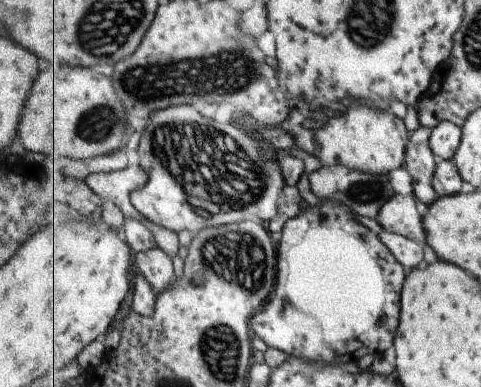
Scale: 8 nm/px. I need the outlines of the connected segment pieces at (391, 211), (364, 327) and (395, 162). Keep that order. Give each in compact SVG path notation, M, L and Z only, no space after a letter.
M395 193L381 207L376 220L385 231L410 237L411 240L418 241L422 246L427 244L424 220L419 214L417 200L413 196Z
M321 200L320 206L304 206L295 218L285 222L279 244L279 284L271 304L267 304L267 314L263 308L255 316L255 324L251 324L267 346L315 363L343 365L343 358L349 358L346 362L349 366L353 366L351 360L393 348L408 271L379 235L359 224L353 214L356 213L338 201Z
M356 102L358 104L358 108L351 108L351 106L348 105L348 110L345 114L341 115L338 118L331 118L327 122L326 126L321 130L313 130L315 134L315 143L316 143L316 150L314 150L314 153L312 156L314 156L323 167L332 167L337 165L343 165L346 167L349 167L350 169L361 171L362 173L371 173L374 175L381 175L385 176L391 172L391 170L397 170L397 168L401 168L401 166L405 166L406 162L406 150L410 141L411 132L407 131L407 128L405 128L405 122L403 122L403 119L398 118L395 116L395 114L391 113L390 110L382 111L379 107L374 107L370 102Z

